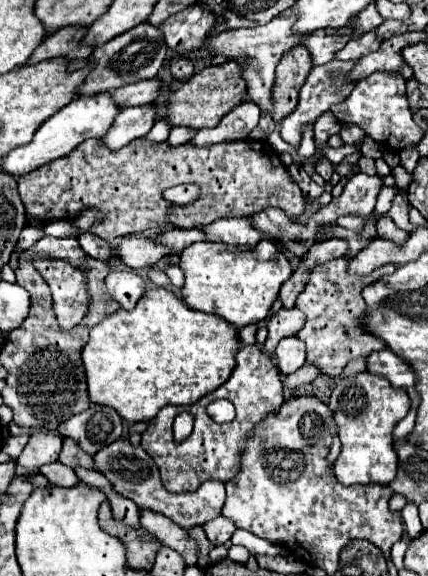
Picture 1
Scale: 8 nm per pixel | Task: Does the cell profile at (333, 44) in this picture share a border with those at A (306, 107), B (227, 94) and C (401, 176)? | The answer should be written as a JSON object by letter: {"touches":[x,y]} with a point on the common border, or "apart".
{"A":{"touches":[324,63]},"B":"apart","C":"apart"}

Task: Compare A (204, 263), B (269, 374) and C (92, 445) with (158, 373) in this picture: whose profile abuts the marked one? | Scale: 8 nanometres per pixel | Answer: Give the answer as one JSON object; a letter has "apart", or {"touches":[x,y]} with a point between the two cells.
{"A":{"touches":[209,313]},"B":{"touches":[203,396]},"C":{"touches":[112,408]}}

